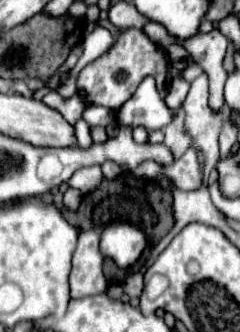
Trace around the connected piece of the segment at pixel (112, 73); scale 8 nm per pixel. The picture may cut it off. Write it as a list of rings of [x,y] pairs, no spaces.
[[[128,28],[124,34],[118,36],[116,44],[110,48],[108,54],[96,58],[78,74],[74,96],[62,98],[58,92],[48,92],[42,98],[42,102],[58,110],[64,116],[64,120],[74,126],[76,120],[82,118],[82,112],[90,106],[104,106],[112,112],[118,112],[120,106],[136,92],[138,84],[146,76],[154,76],[156,80],[160,80],[160,84],[168,84],[168,72],[170,72],[170,64],[166,52],[158,44],[154,44],[142,30]]]

